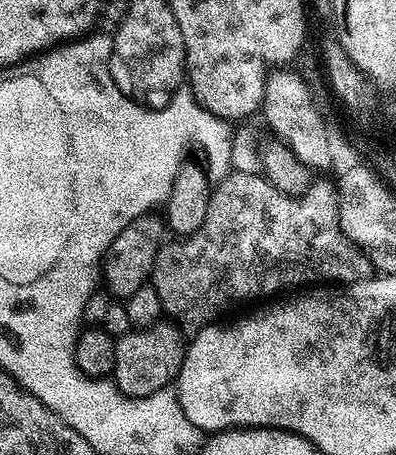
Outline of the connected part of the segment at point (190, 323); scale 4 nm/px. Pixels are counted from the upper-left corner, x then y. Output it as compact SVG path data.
M231 171L226 179L219 180L213 185L208 202L208 214L204 214L204 222L200 230L185 238L174 238L163 243L158 252L158 257L154 259L154 271L152 273L152 287L156 294L160 294L162 311L173 323L187 333L193 334L201 328L213 325L219 319L218 312L225 310L229 304L238 304L241 300L258 300L261 296L270 296L273 292L285 293L287 290L294 290L297 284L302 286L318 286L323 282L337 282L342 286L358 284L361 280L371 279L372 263L369 256L360 248L345 232L342 231L342 222L338 219L338 189L333 183L326 180L315 179L305 193L300 196L286 196L280 190L269 183L262 174L253 176L250 172Z

